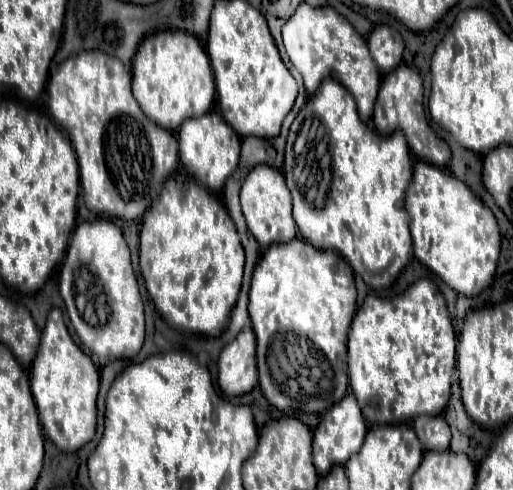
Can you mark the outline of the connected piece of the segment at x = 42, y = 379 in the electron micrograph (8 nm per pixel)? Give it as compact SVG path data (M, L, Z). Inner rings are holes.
M52 309L46 319L40 351L32 363L30 387L40 425L60 451L74 453L96 435L96 397L100 375L92 359L72 341L60 309Z

